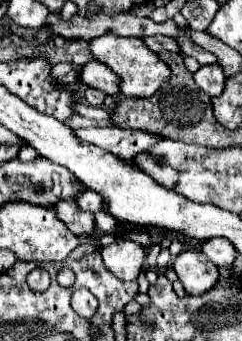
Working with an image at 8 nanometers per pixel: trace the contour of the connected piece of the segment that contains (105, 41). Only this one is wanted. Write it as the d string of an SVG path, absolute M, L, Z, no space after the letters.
M105 33L89 41L89 51L93 59L107 65L119 77L119 93L125 97L151 97L159 89L159 85L171 75L167 65L159 61L157 53L147 49L145 43L137 37L119 37L113 33Z

